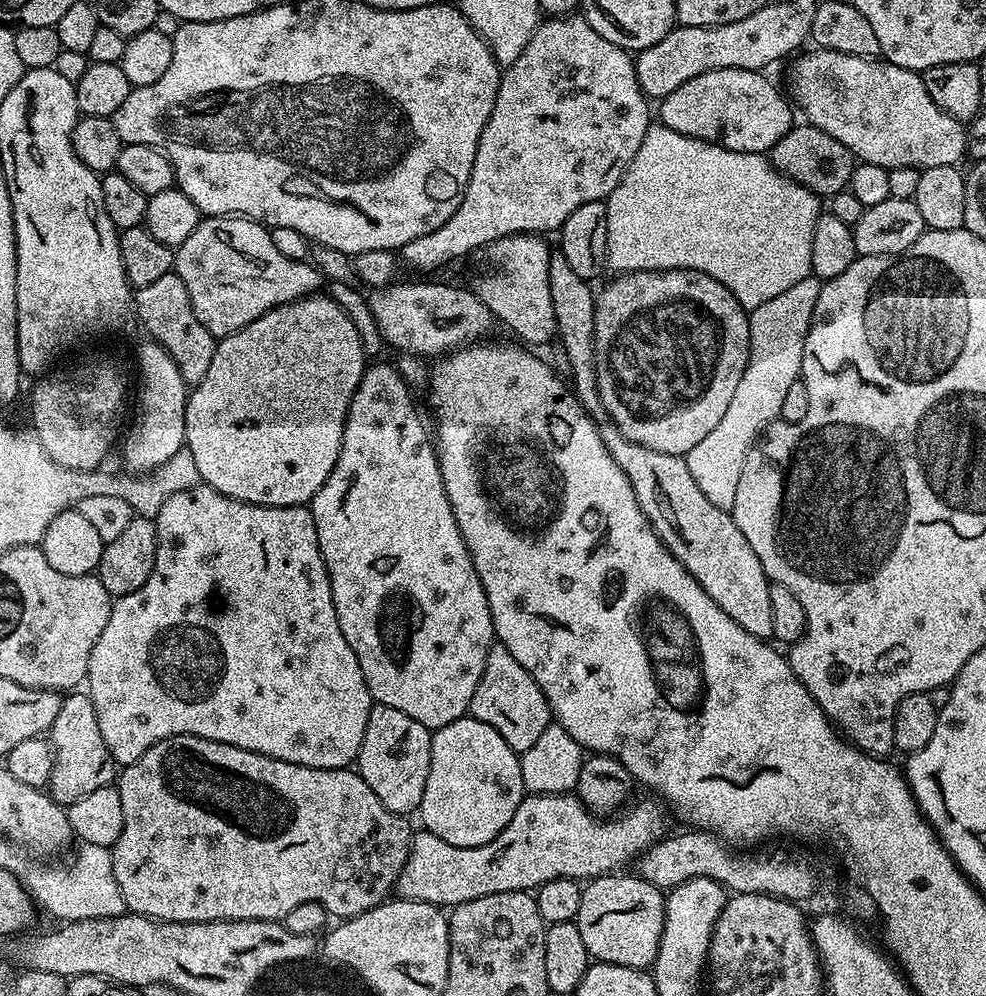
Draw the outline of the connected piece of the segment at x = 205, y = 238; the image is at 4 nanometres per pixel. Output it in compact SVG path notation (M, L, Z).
M209 216L201 219L200 224L194 230L194 234L190 234L190 238L186 238L186 242L182 242L174 252L174 271L178 278L182 278L182 282L186 282L186 294L190 294L190 302L192 303L194 314L198 318L198 322L202 322L202 326L206 326L209 334L217 338L233 336L235 332L242 330L250 322L254 322L259 316L274 310L278 306L319 293L321 291L320 272L310 263L303 260L291 260L282 254L278 247L274 246L274 238L271 231L265 225L258 223L257 220L249 220L246 216Z

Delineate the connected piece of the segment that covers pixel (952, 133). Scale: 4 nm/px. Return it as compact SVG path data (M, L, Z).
M817 47L811 51L805 51L791 61L792 73L788 76L788 84L792 87L791 99L799 111L801 108L808 115L805 116L807 123L818 130L826 130L830 138L838 138L838 142L842 142L842 146L846 146L857 161L886 169L923 170L934 166L959 165L960 159L965 159L968 150L965 125L946 114L946 110L942 110L938 102L930 98L930 90L926 90L921 73L899 68L883 58L842 54L838 50Z

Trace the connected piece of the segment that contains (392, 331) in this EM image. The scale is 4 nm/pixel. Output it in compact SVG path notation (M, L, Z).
M393 282L387 288L378 288L367 293L370 313L377 320L381 338L389 349L398 348L402 354L417 358L441 357L451 354L458 348L466 348L485 339L484 336L494 325L492 311L480 301L471 287L459 288L456 284L400 284Z

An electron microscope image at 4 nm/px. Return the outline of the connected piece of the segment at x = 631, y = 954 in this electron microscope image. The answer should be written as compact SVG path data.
M609 874L583 885L582 902L574 923L593 961L651 969L660 950L664 930L665 893L639 875Z

